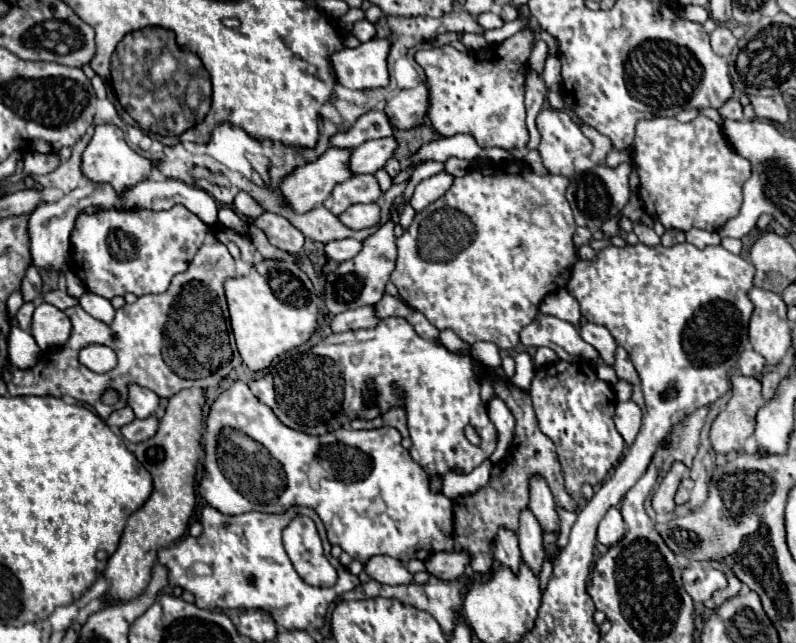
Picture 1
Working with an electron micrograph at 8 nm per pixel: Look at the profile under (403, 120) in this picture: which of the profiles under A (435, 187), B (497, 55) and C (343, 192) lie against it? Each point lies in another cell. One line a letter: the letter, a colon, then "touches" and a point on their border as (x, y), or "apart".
A: apart
B: touches (428, 105)
C: apart

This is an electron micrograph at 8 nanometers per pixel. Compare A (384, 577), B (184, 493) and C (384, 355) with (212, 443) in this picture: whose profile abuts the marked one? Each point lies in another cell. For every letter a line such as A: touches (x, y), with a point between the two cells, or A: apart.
A: touches (386, 555)
B: touches (202, 439)
C: touches (277, 417)

